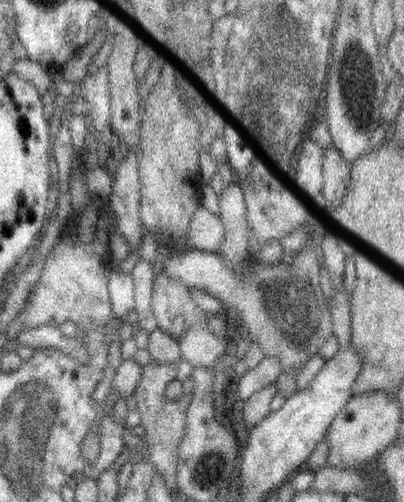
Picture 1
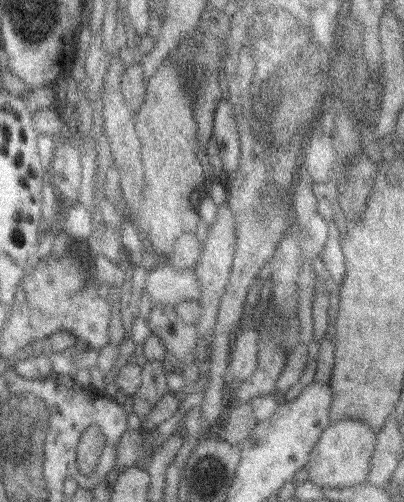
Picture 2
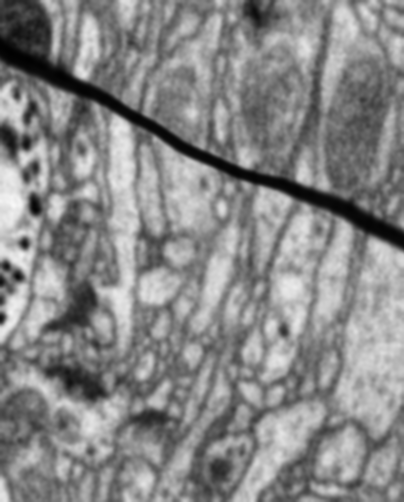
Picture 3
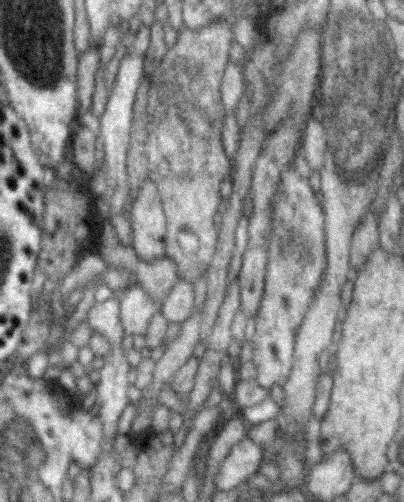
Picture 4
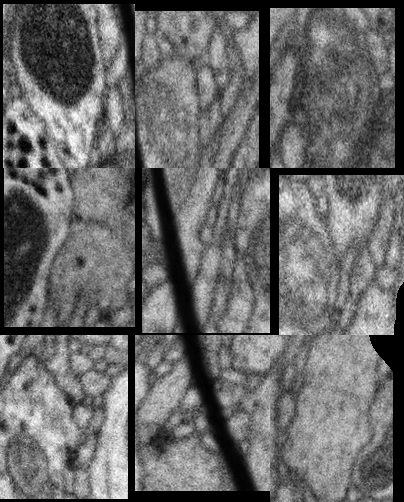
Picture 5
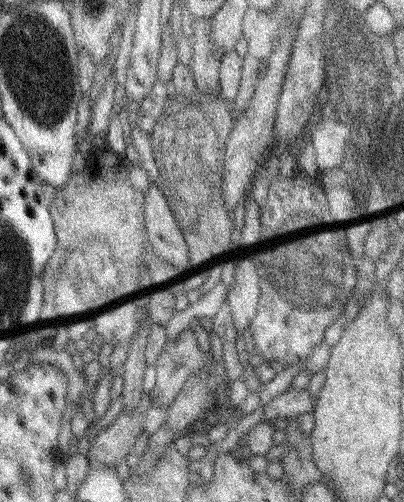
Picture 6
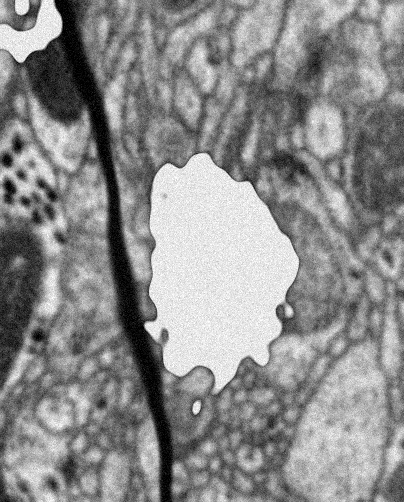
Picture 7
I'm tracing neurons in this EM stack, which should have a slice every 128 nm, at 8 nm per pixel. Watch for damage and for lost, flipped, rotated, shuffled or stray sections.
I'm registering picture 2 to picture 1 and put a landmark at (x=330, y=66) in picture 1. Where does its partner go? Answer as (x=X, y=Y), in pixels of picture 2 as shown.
(x=339, y=56)

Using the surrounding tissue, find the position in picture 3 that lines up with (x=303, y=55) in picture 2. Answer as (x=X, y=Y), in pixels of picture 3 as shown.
(x=295, y=68)

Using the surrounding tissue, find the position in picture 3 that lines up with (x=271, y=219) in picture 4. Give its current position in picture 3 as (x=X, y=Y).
(x=280, y=204)

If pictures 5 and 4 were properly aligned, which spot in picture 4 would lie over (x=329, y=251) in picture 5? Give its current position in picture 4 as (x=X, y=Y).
(x=333, y=240)

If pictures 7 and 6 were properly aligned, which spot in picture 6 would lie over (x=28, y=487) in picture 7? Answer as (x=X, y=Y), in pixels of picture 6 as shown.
(x=12, y=480)

